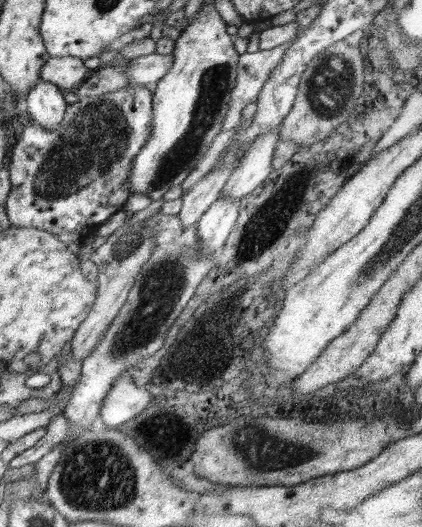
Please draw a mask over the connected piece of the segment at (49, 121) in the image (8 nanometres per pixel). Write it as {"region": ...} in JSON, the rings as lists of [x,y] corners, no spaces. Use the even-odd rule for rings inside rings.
{"region":[[[41,79],[32,89],[29,89],[29,92],[24,97],[27,101],[29,117],[46,131],[56,131],[65,116],[66,108],[69,106],[64,100],[65,94],[66,92],[57,85]]]}

